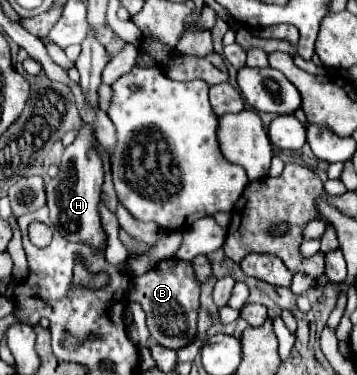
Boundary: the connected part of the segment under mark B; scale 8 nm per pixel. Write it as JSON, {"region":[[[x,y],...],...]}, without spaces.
{"region":[[[165,259],[157,263],[151,271],[133,279],[127,301],[139,303],[143,307],[149,333],[159,345],[179,351],[195,339],[199,315],[199,287],[197,283],[193,283],[193,267],[189,261]]]}

